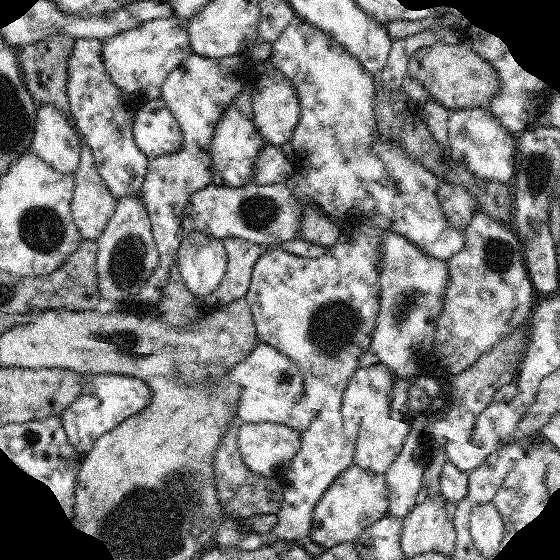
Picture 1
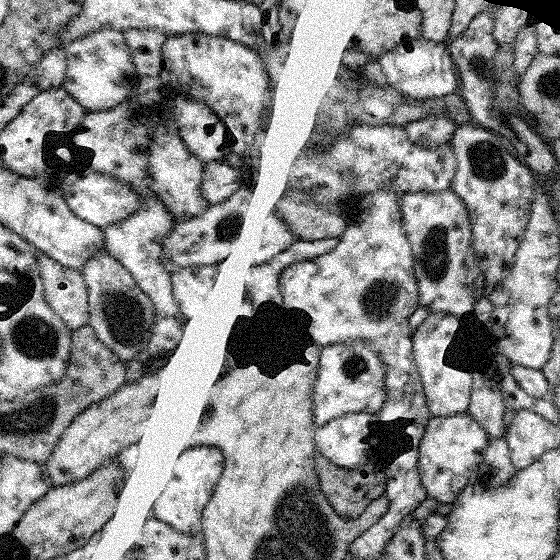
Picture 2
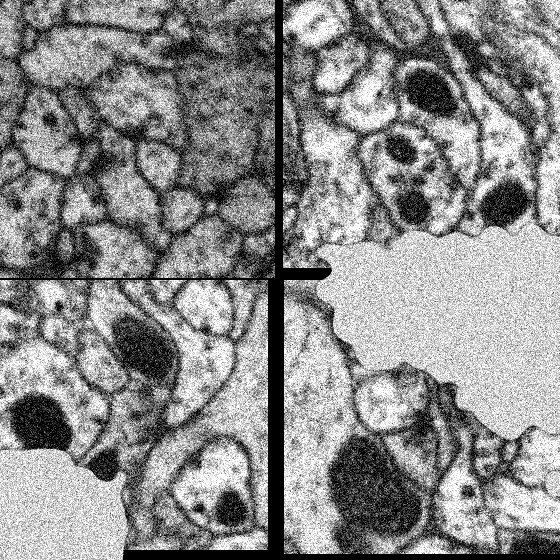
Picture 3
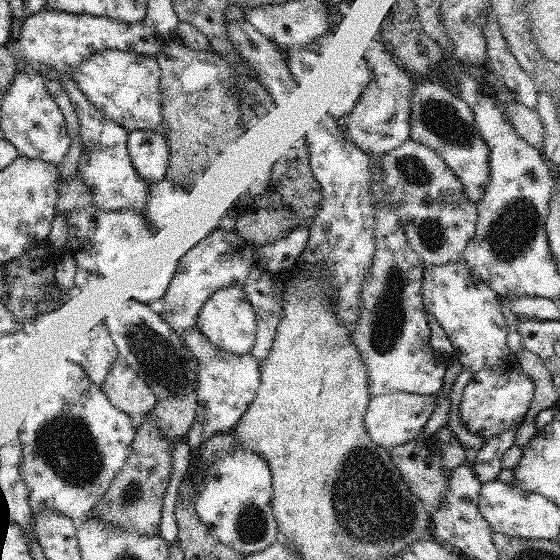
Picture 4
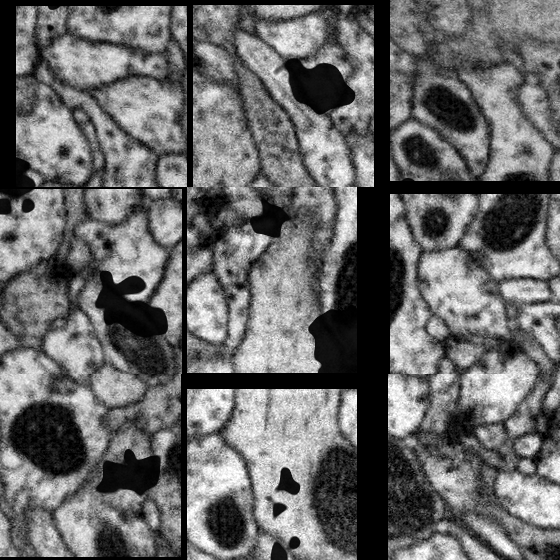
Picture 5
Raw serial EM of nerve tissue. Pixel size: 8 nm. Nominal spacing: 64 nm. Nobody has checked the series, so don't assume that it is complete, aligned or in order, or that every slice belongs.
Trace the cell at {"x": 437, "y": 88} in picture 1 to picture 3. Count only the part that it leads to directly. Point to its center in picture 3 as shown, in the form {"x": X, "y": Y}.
{"x": 215, "y": 10}

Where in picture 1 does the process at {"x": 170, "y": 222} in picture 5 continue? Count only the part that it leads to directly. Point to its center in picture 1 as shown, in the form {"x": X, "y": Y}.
{"x": 272, "y": 164}

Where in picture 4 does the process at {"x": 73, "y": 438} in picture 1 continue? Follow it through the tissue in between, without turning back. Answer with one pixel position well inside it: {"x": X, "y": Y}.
{"x": 235, "y": 501}

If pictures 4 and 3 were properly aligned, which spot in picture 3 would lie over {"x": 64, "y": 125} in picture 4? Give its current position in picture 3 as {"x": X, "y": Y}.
{"x": 75, "y": 136}

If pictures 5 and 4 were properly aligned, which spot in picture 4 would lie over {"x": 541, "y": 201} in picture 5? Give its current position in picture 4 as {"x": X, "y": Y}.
{"x": 540, "y": 213}

